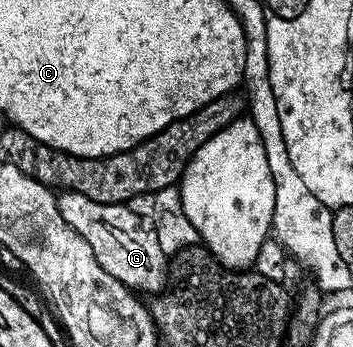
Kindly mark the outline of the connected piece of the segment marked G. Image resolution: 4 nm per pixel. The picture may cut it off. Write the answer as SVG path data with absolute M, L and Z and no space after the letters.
M67 191L57 196L56 202L62 219L89 244L105 272L141 294L159 294L166 289L167 266L169 270L167 255L156 240L154 231L127 205L101 204L80 193Z

